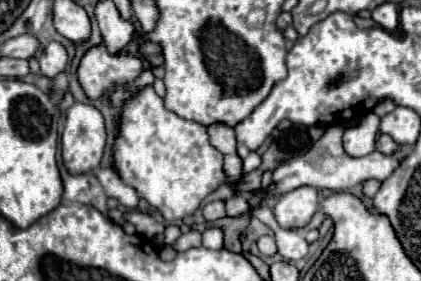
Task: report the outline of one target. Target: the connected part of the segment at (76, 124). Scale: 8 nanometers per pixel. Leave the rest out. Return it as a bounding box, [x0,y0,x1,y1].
[62,102,106,174]

